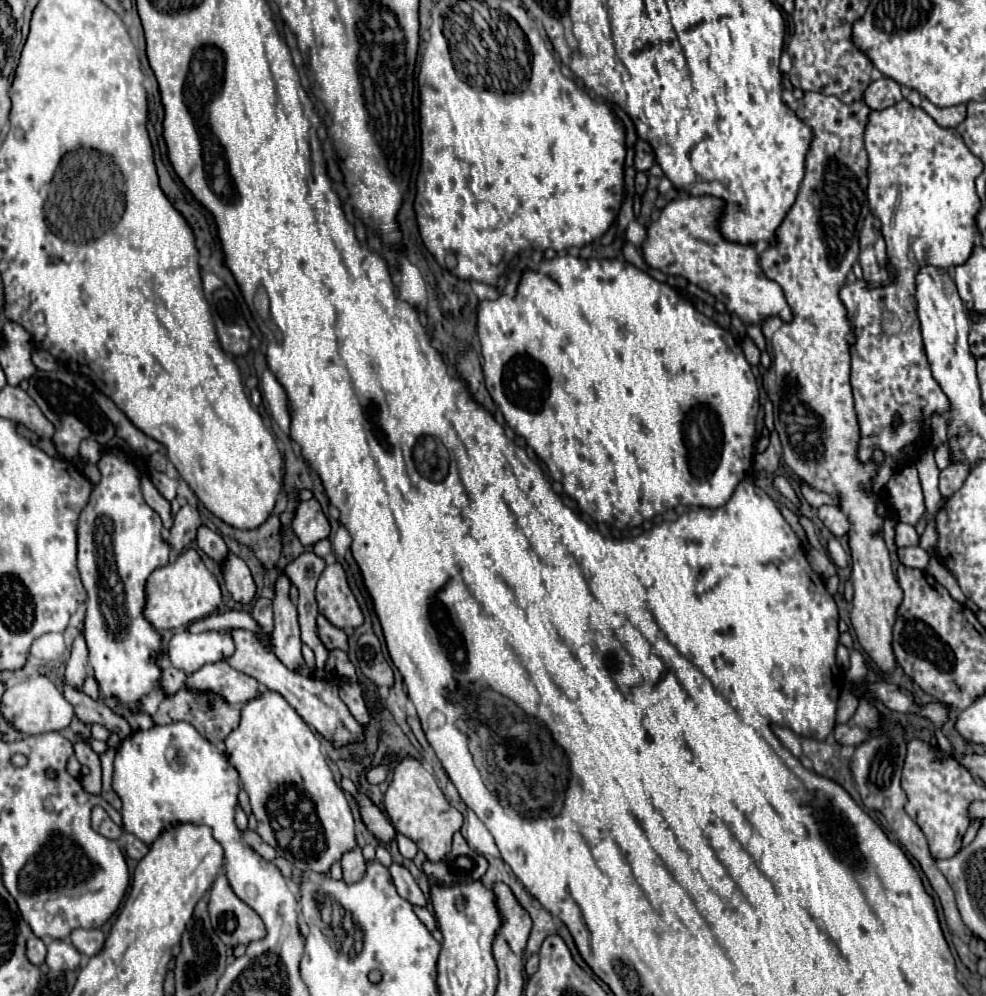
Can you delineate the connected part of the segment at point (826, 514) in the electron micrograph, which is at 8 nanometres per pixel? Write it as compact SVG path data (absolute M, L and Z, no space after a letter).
M821 505L817 509L817 517L823 521L823 525L835 535L835 537L843 537L849 533L851 523L847 519L847 515L841 511L841 507L837 505Z

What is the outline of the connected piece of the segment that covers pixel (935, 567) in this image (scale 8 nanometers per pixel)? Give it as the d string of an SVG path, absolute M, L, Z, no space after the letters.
M931 559L929 567L927 567L927 573L931 573L931 575L949 591L949 595L951 595L955 601L959 601L959 603L965 603L965 601L967 601L967 597L963 595L963 591L959 589L959 585L957 585L957 581L955 581L955 577L953 577L937 559Z

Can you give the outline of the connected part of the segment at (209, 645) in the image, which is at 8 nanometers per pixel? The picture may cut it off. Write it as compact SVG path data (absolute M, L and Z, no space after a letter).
M177 631L167 647L167 655L173 667L193 673L205 663L217 663L235 653L235 643L229 631L203 631L203 633L189 633Z

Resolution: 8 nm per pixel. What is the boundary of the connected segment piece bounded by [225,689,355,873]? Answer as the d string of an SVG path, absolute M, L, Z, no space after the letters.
M261 689L255 699L245 703L241 709L239 727L233 729L225 739L225 753L229 763L239 771L243 789L251 799L251 809L259 823L257 833L295 869L325 873L335 861L341 859L345 851L355 847L353 815L343 789L335 783L333 773L321 753L321 743L277 691Z

